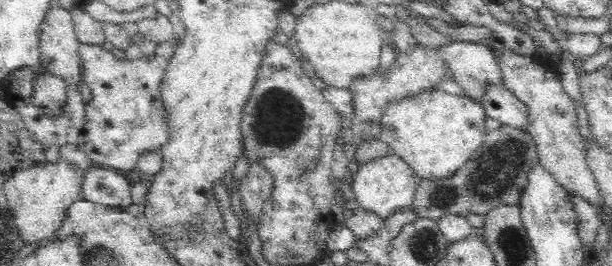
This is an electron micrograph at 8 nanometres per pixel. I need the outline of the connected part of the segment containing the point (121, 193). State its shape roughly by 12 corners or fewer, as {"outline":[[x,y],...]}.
{"outline":[[92,166],[82,199],[122,209],[131,205],[131,181]]}

